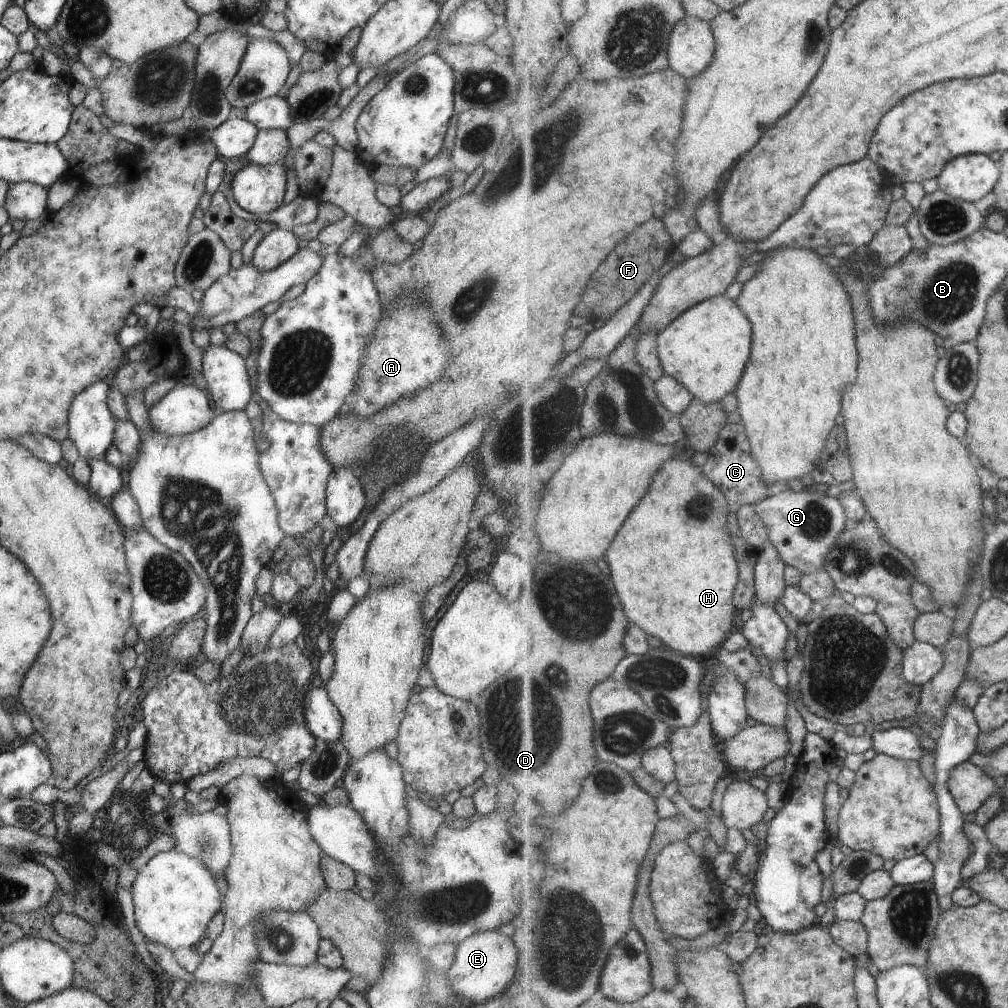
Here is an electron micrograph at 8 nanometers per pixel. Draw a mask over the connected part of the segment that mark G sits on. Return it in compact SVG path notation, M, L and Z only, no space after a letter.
M811 487L801 492L788 488L782 494L755 500L752 505L767 526L769 541L775 544L786 566L797 568L802 576L825 571L827 556L848 524L839 498L827 494L824 487Z

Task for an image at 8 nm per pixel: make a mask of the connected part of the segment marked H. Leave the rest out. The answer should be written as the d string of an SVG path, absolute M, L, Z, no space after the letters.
M669 458L665 462L665 466L661 468L661 472L655 474L655 480L651 482L651 488L649 488L647 496L641 500L641 504L637 504L637 508L633 510L633 516L629 516L629 520L623 524L621 532L617 534L617 540L613 540L613 544L611 544L609 552L607 552L607 560L609 560L611 570L613 570L613 582L617 586L619 596L621 596L621 602L623 602L623 608L627 612L627 618L631 622L635 622L637 626L645 628L647 634L653 634L653 637L659 638L662 646L669 646L671 650L675 650L675 652L679 652L683 656L689 656L698 660L711 656L711 650L721 647L723 642L729 638L729 634L733 632L735 588L740 584L740 568L739 564L737 564L731 534L729 534L729 526L727 526L729 510L729 502L725 498L725 494L705 476L701 467L695 466L691 461L681 460L681 458Z

